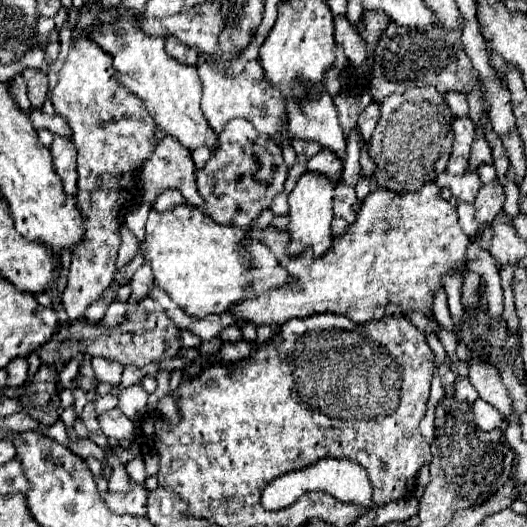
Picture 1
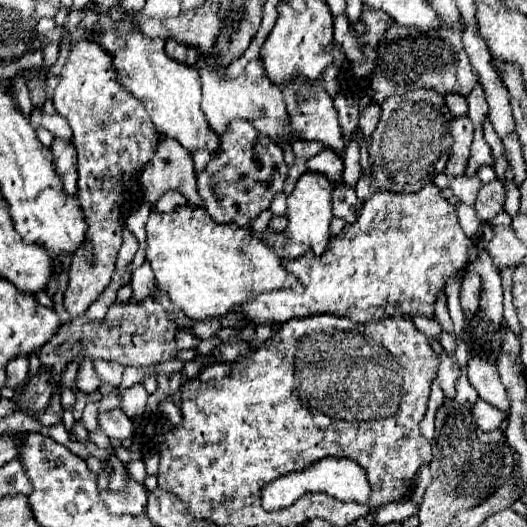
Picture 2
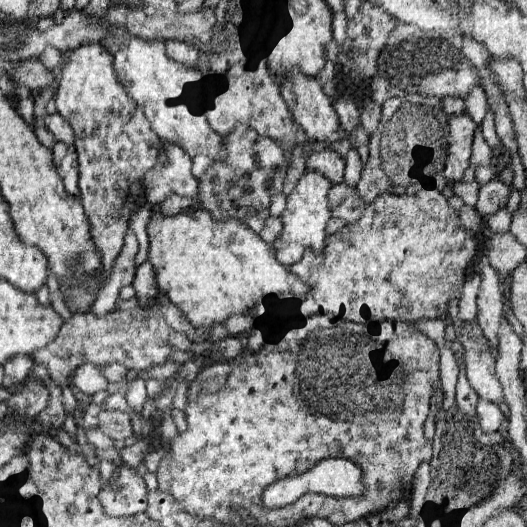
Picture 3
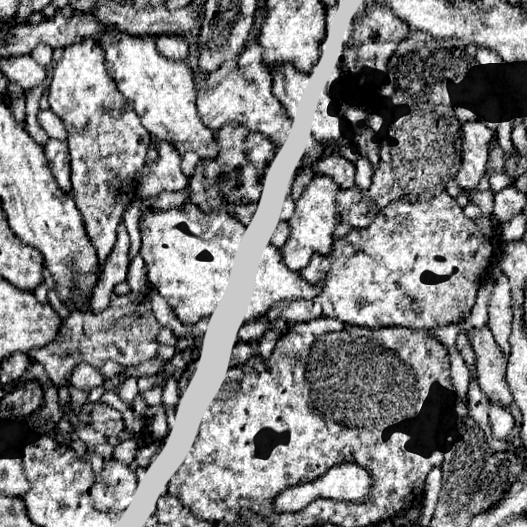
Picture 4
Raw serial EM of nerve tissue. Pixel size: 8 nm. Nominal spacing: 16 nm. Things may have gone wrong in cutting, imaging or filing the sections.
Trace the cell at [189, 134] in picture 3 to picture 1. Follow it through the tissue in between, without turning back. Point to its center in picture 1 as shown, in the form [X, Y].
[172, 91]

